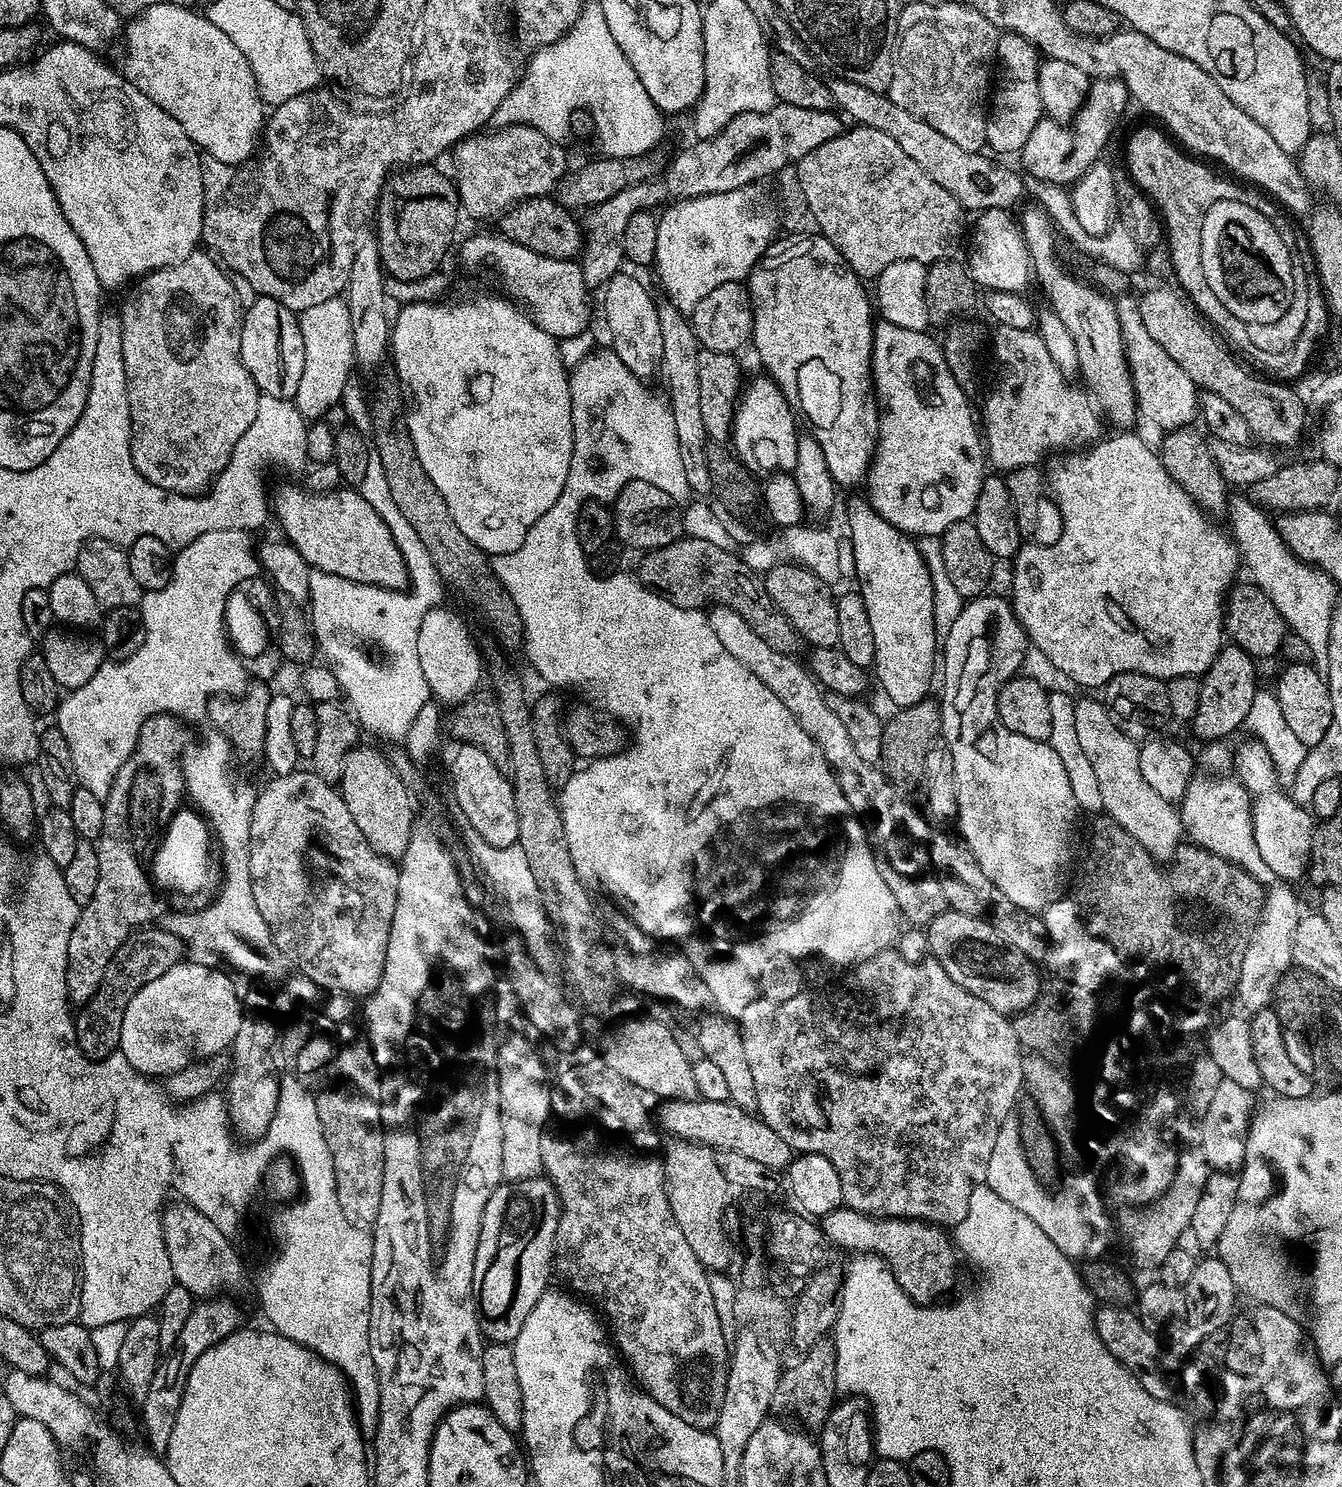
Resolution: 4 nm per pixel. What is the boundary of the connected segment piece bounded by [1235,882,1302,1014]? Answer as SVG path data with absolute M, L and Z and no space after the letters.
M1276 882L1264 893L1264 905L1250 946L1246 948L1236 984L1236 998L1247 1013L1263 1011L1273 1003L1281 978L1293 965L1294 930L1302 915L1300 900L1291 883Z

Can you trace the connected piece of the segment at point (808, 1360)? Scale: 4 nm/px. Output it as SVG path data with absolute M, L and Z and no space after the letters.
M825 1338L814 1342L814 1346L803 1349L801 1356L804 1357L797 1364L792 1364L789 1368L787 1365L781 1371L774 1390L771 1411L780 1418L793 1416L794 1419L801 1420L805 1424L805 1426L803 1425L805 1429L819 1430L823 1428L833 1404L838 1400L836 1379L834 1378L836 1346L831 1339Z

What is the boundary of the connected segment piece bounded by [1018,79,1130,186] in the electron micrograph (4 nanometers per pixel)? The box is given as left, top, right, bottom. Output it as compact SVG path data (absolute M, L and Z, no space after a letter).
M1093 79L1088 94L1084 97L1084 104L1074 117L1076 129L1073 132L1067 132L1063 123L1051 118L1041 118L1038 126L1034 126L1034 134L1030 134L1026 146L1018 154L1018 160L1024 163L1023 171L1048 183L1063 186L1075 184L1101 159L1100 151L1104 148L1104 140L1111 138L1112 131L1128 104L1130 105L1128 88L1121 80Z

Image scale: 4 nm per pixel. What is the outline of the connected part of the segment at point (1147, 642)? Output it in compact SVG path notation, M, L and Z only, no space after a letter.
M1120 430L1107 440L1102 438L1097 443L1091 445L1087 450L1081 451L1079 454L1064 454L1059 457L1060 460L1052 469L1047 469L1046 480L1050 485L1050 491L1056 501L1056 505L1060 507L1060 513L1062 514L1062 522L1064 523L1064 529L1062 534L1058 538L1058 542L1053 544L1029 544L1025 543L1021 547L1020 551L1016 553L1014 557L1014 563L1011 565L1012 568L1012 596L1010 595L1010 603L1012 611L1015 612L1016 616L1020 620L1020 624L1024 627L1024 632L1028 635L1031 647L1036 648L1061 672L1064 676L1069 676L1076 684L1081 684L1084 688L1096 688L1096 690L1103 689L1104 685L1109 684L1115 676L1122 674L1123 672L1137 672L1138 674L1150 674L1154 678L1158 678L1162 681L1173 680L1174 678L1182 678L1183 676L1195 676L1197 678L1203 677L1204 671L1211 666L1214 662L1214 658L1220 652L1222 645L1226 640L1226 633L1224 630L1224 605L1226 603L1226 597L1233 587L1234 581L1237 579L1236 571L1242 568L1242 559L1239 547L1237 547L1236 541L1233 540L1232 536L1223 528L1219 528L1219 523L1213 522L1205 514L1200 507L1190 498L1190 494L1186 494L1186 490L1182 490L1182 486L1178 486L1178 482L1174 482L1170 478L1170 474L1166 474L1166 470L1162 466L1159 455L1143 440L1140 436L1135 436L1135 431L1132 430Z

